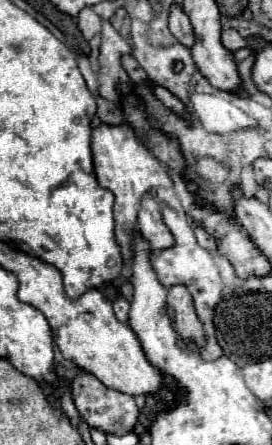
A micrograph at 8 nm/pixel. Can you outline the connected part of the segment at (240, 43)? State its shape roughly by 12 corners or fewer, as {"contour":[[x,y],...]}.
{"contour":[[235,28],[223,30],[223,46],[231,52],[247,44]]}

